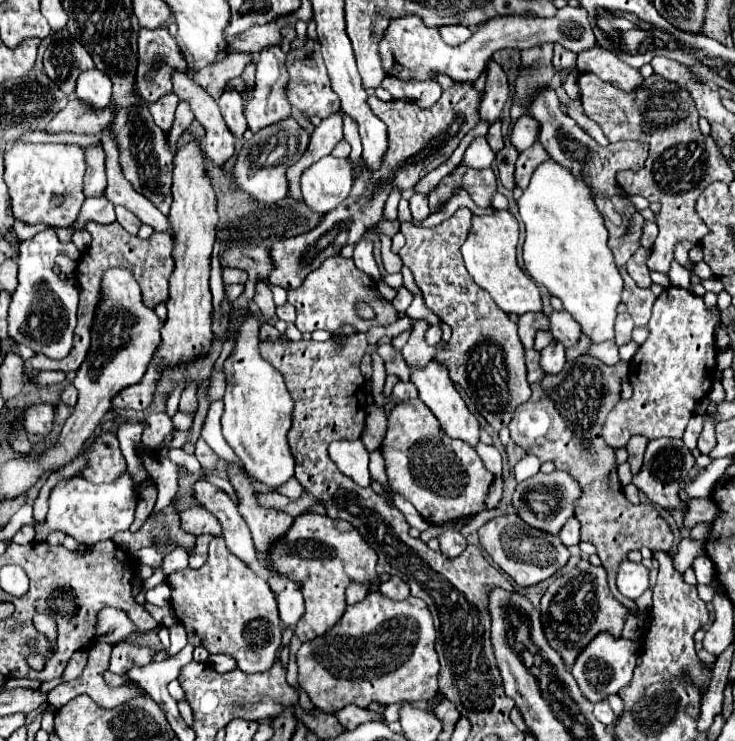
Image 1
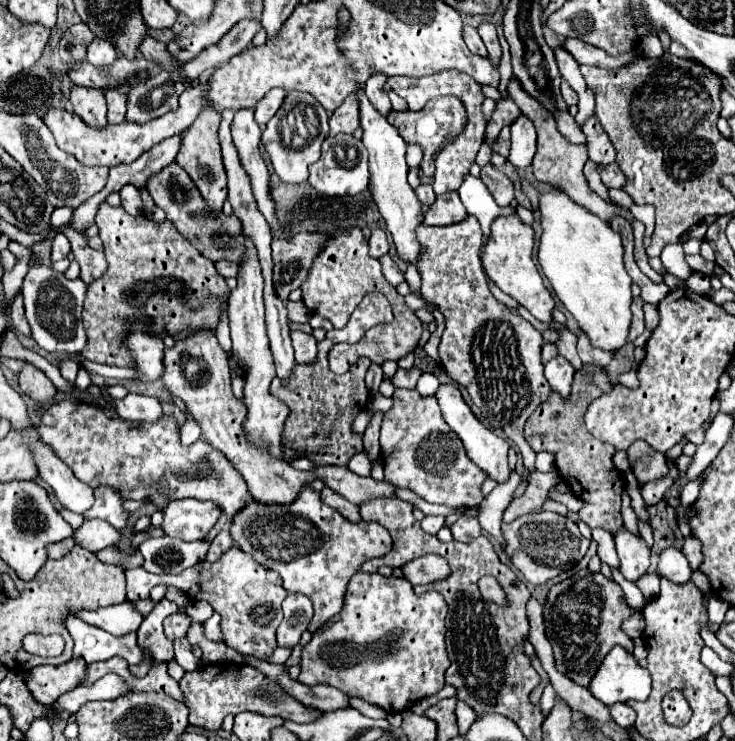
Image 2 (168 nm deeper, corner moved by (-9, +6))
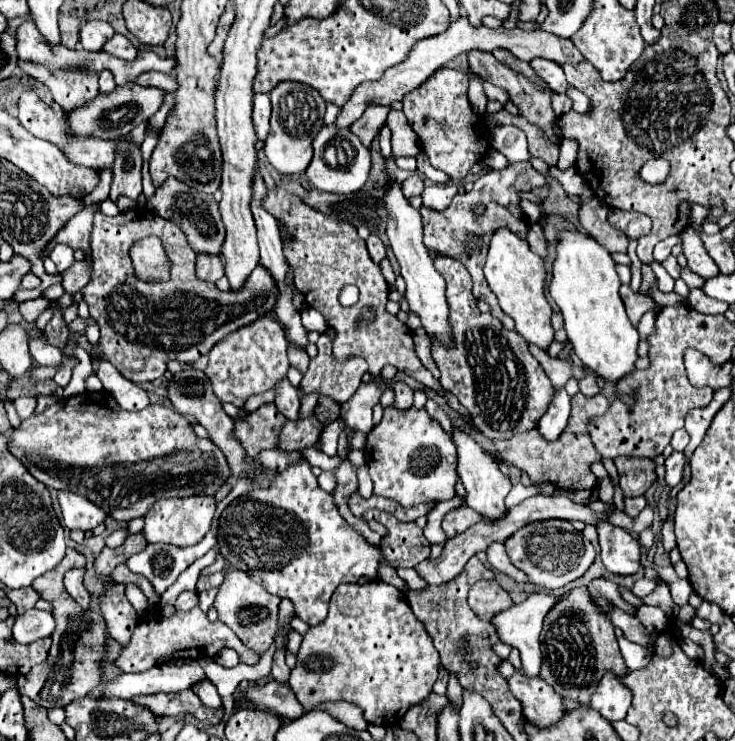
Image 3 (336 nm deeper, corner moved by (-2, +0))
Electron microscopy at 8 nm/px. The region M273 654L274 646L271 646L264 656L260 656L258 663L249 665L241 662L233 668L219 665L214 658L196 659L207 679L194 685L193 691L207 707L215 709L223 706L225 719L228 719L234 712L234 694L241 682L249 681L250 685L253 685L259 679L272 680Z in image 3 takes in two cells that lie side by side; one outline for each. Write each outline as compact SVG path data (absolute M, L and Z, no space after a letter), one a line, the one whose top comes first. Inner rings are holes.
M271 646L264 656L260 656L258 663L249 665L241 662L233 668L219 665L214 658L196 659L196 663L203 669L207 679L215 685L220 693L222 706L225 708L225 719L228 719L234 712L234 694L241 682L249 681L250 685L253 685L259 679L272 680L273 654L274 646Z
M208 679L200 681L193 686L193 691L197 693L197 696L201 698L204 705L209 708L219 708L223 705L221 702L220 693L217 691L215 685L211 683Z

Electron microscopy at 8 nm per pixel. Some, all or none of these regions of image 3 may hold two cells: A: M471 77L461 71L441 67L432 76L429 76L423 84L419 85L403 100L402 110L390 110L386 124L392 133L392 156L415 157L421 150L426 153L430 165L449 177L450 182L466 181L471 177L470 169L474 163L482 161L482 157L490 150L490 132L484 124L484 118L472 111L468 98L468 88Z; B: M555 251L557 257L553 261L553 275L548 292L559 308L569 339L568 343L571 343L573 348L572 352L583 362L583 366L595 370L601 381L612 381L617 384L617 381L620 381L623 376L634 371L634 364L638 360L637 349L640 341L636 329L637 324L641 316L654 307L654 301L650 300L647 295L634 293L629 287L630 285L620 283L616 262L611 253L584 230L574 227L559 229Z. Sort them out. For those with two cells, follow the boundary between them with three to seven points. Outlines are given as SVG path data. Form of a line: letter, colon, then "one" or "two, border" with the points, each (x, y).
A: two, border (402, 110), (408, 124), (420, 140), (422, 149)
B: two, border (622, 285), (619, 288), (620, 299), (623, 303), (626, 317), (636, 327)

